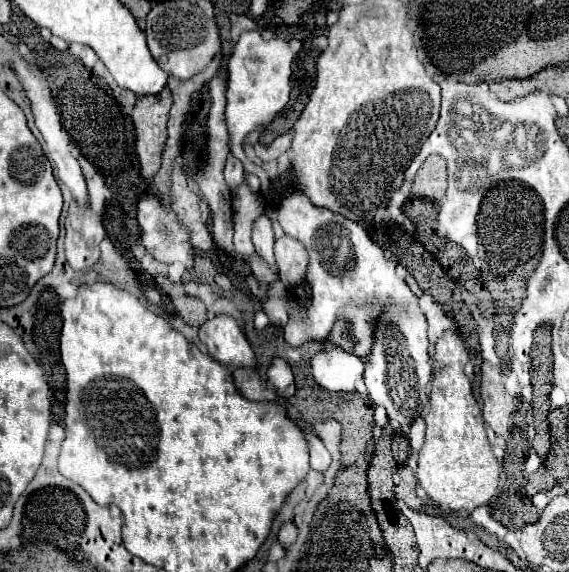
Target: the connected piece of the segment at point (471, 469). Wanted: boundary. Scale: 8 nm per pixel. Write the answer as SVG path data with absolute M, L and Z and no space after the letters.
M446 330L438 338L434 360L436 368L430 390L430 412L424 418L426 440L418 452L416 476L436 504L472 512L474 508L488 504L494 496L498 486L498 460L490 450L478 402L472 396L472 384L464 374L468 354L456 332Z

